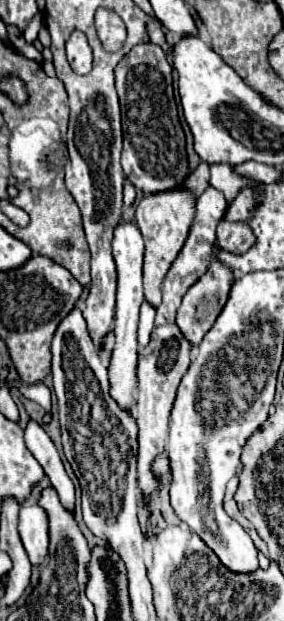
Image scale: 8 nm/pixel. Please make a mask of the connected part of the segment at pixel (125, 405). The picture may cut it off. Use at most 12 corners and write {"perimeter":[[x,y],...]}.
{"perimeter":[[133,222],[113,230],[117,266],[109,394],[135,404],[143,238]]}

